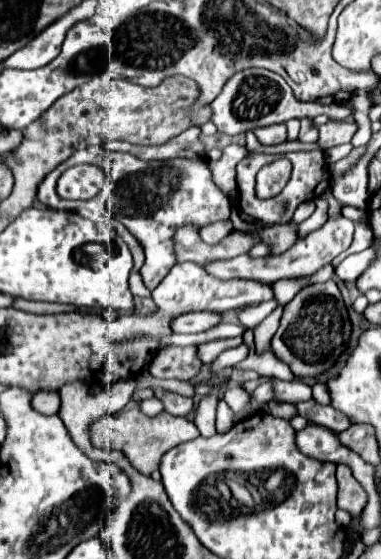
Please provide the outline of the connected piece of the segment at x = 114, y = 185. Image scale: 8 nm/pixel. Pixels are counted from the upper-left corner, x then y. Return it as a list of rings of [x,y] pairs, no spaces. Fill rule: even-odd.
[[[99,145],[79,149],[75,151],[65,163],[55,167],[37,187],[37,201],[45,207],[55,209],[69,209],[77,211],[79,207],[87,207],[91,211],[101,211],[103,207],[109,209],[109,213],[121,221],[145,247],[145,263],[139,269],[143,283],[147,289],[155,289],[161,279],[167,275],[167,271],[175,265],[175,253],[173,253],[173,233],[177,227],[185,223],[197,223],[199,227],[225,221],[231,215],[231,201],[213,185],[209,167],[203,161],[193,159],[171,159],[171,161],[141,161],[129,153],[109,153]],[[73,165],[99,165],[109,185],[105,191],[95,195],[89,201],[69,201],[61,199],[57,195],[57,179],[59,175],[73,167]]]

